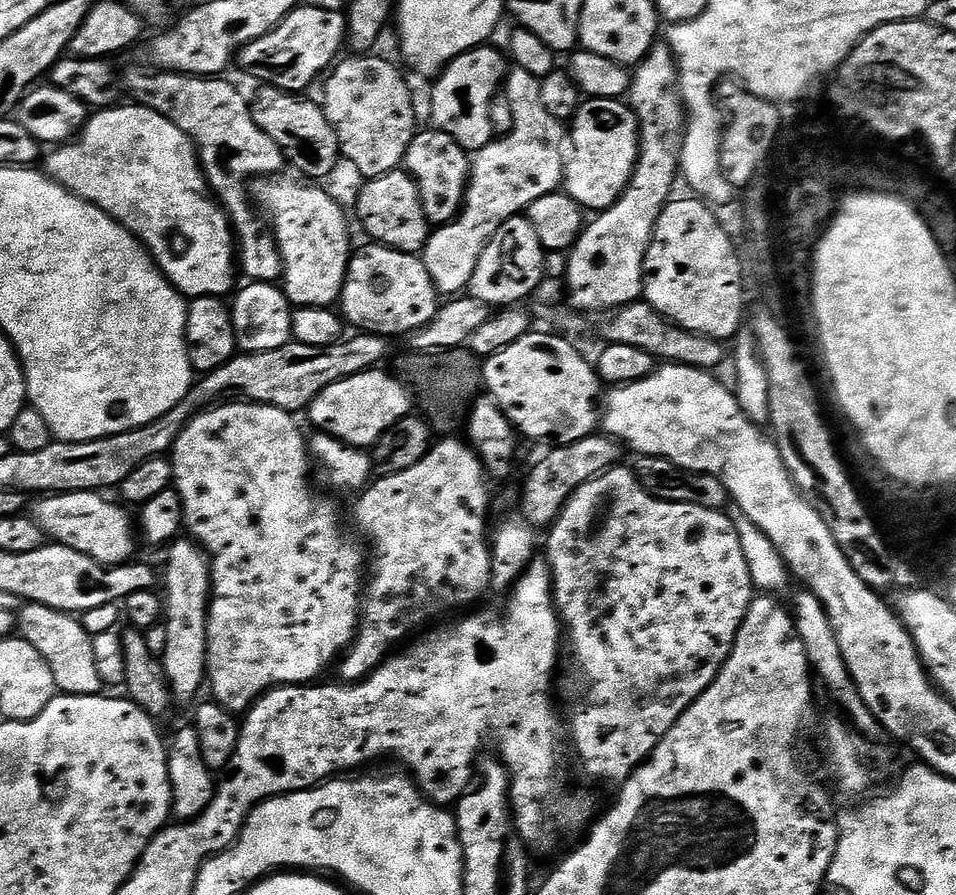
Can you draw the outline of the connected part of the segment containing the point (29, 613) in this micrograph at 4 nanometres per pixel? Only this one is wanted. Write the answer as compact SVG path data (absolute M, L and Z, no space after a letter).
M25 603L18 613L18 636L30 642L30 646L34 646L34 650L46 658L46 666L50 666L50 674L54 674L57 693L65 696L98 696L105 691L106 685L102 678L98 678L98 666L94 662L93 637L75 615L59 612L50 606Z

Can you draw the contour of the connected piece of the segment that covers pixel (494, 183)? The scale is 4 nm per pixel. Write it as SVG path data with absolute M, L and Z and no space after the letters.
M513 67L509 71L503 85L503 95L507 96L510 102L510 110L514 114L514 122L512 123L512 131L501 135L499 138L493 139L492 143L488 144L479 152L471 157L472 175L468 178L468 193L464 196L464 206L460 209L460 215L455 220L451 220L448 224L441 224L429 235L428 245L425 246L422 253L422 259L426 270L430 274L430 278L434 282L437 293L445 294L444 292L452 292L448 294L460 294L467 289L470 278L474 274L474 266L478 266L478 258L482 254L482 250L488 245L488 239L491 238L502 227L505 222L512 216L518 216L527 213L528 207L536 202L538 198L542 198L546 194L557 191L564 183L564 165L566 163L566 128L565 125L558 119L554 118L554 114L550 114L550 110L546 110L546 106L542 103L542 90L540 89L540 80L534 74L526 74L526 70Z

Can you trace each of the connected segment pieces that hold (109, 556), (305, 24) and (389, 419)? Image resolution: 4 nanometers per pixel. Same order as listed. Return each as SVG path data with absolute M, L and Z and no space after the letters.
M61 492L59 494L48 494L30 508L30 515L38 522L38 526L44 531L49 541L61 544L67 548L78 550L90 558L94 558L105 566L110 564L126 564L133 559L136 552L136 540L138 544L138 532L134 527L134 520L128 517L129 509L119 503L111 504L103 500L100 492Z
M301 6L294 9L285 20L274 30L248 43L242 51L237 53L237 65L249 70L264 84L282 89L293 94L303 93L320 74L327 71L339 57L338 52L345 47L348 34L348 21L343 11L318 9L311 6Z
M379 367L369 368L350 378L342 378L314 397L306 409L306 417L316 432L338 438L351 448L371 450L376 443L403 416L409 415L414 408L414 397L403 380L388 372L380 372Z

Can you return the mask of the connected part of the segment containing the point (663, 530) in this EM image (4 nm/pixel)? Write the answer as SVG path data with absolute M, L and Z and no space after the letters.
M617 466L609 468L607 472L602 473L601 476L596 476L590 482L586 482L577 490L573 496L566 501L563 510L560 512L556 523L551 525L548 536L548 553L546 559L548 567L552 570L552 591L556 602L556 611L560 613L560 619L563 627L566 629L566 648L572 651L572 664L580 671L580 677L577 678L576 684L580 689L576 692L576 701L572 704L572 748L576 751L576 756L580 759L580 764L584 767L584 772L588 776L593 776L596 780L617 780L623 782L648 759L648 755L653 752L658 746L658 742L662 742L662 738L666 734L666 730L670 730L670 726L674 726L674 722L678 722L678 718L682 718L682 714L691 706L693 702L700 697L703 692L710 686L710 682L714 682L714 678L718 674L718 670L722 670L722 666L726 662L726 658L730 654L730 650L736 641L738 630L742 626L742 622L746 618L746 610L751 606L754 599L754 585L750 578L750 566L746 566L746 554L742 554L742 542L740 535L736 529L733 517L725 514L723 511L715 512L709 508L702 506L690 506L689 504L675 504L674 502L666 502L654 498L648 491L640 484L640 479L637 478L635 471L631 467Z

